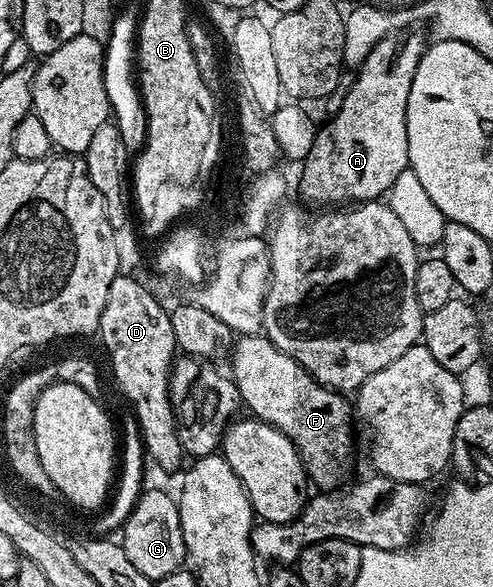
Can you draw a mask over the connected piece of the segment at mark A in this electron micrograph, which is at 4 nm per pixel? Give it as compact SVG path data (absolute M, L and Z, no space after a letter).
M408 29L403 33L387 35L382 41L378 41L378 45L374 45L374 49L370 49L370 53L366 57L366 61L360 64L355 72L356 80L353 88L346 93L346 97L342 101L342 109L338 109L338 113L331 116L325 127L321 126L316 133L316 140L310 149L310 153L303 159L300 171L300 195L308 203L320 207L316 209L332 209L337 205L355 205L358 203L366 203L369 201L379 200L381 197L387 196L389 189L394 185L394 181L398 181L398 173L409 170L408 165L408 138L406 137L406 101L410 101L410 85L414 81L414 73L418 69L418 61L424 56L424 48L426 40L424 35L417 29Z

